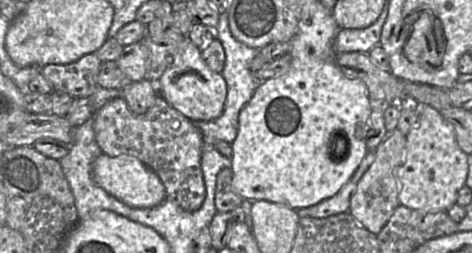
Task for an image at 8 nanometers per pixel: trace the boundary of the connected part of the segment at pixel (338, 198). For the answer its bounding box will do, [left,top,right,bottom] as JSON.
[297,151,376,218]

